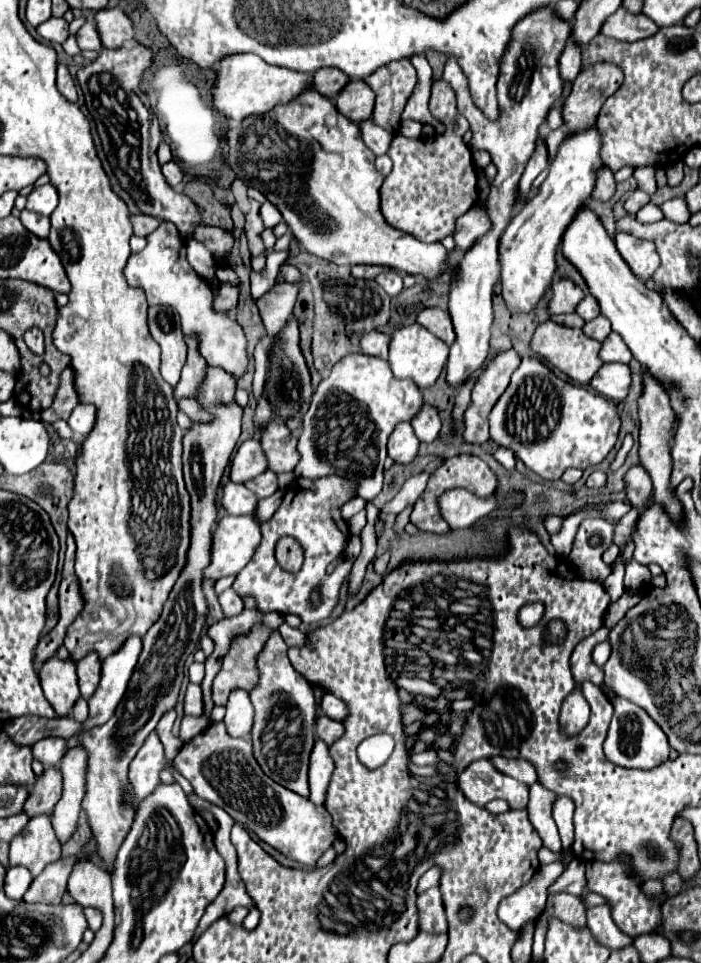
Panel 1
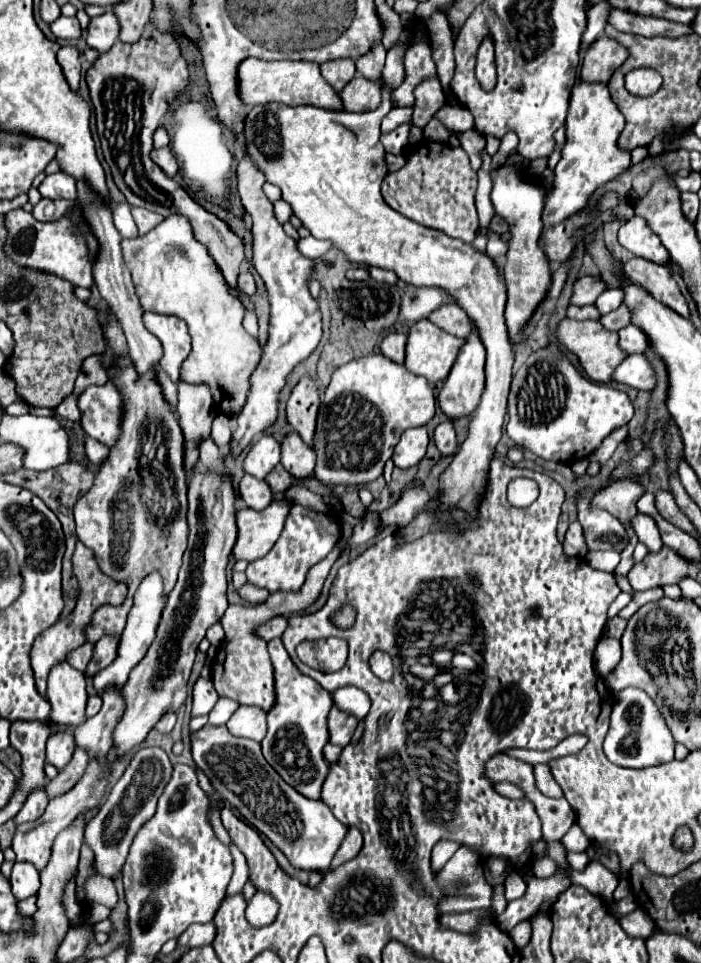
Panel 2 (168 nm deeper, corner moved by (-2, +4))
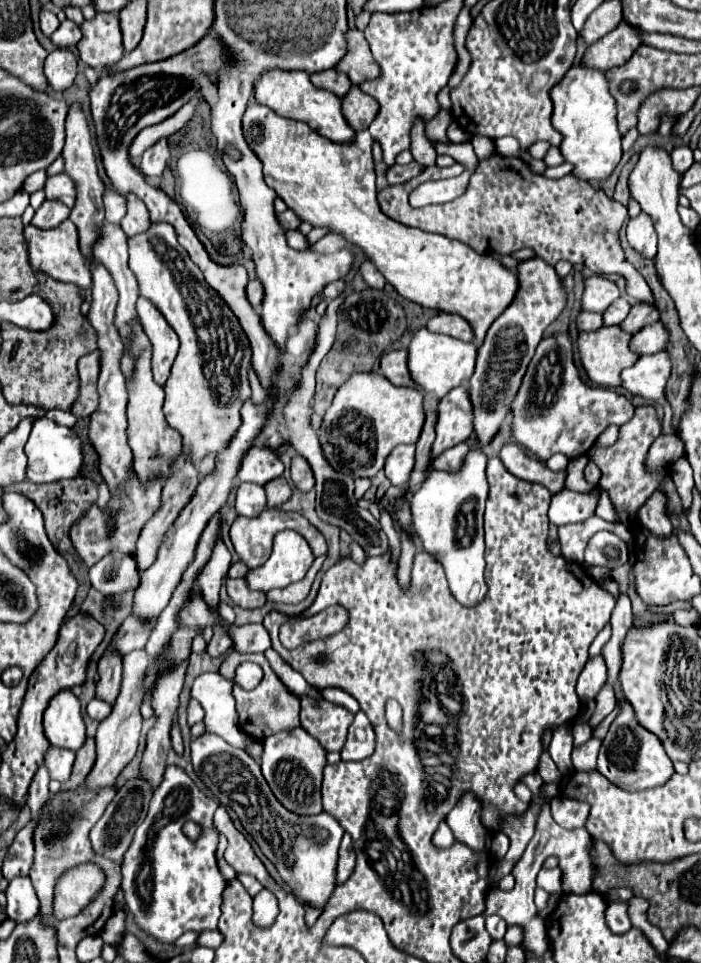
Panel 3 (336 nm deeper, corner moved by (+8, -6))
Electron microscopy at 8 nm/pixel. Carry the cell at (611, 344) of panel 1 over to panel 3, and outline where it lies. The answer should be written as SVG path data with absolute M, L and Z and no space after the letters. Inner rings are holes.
M655 322L651 326L645 326L643 330L639 330L633 340L631 340L631 350L635 350L637 354L655 354L665 350L669 342L669 332L665 330L663 322Z

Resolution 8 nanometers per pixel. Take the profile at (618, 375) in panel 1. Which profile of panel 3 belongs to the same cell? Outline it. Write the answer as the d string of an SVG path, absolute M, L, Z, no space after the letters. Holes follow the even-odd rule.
M667 352L641 356L631 368L625 368L621 374L625 390L629 390L633 396L643 396L648 401L657 402L664 407L663 434L676 433L672 428L673 412L664 394L669 374L671 374L671 360Z

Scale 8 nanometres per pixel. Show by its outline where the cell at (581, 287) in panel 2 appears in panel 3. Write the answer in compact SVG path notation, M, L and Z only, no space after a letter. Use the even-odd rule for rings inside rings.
M591 276L585 280L585 294L583 294L583 310L603 312L611 302L621 296L617 284L605 276Z

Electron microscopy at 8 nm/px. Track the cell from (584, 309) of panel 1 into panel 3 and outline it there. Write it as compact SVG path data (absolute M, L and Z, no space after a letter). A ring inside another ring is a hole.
M625 298L615 300L615 302L613 302L613 304L611 304L611 306L605 310L605 314L603 314L605 324L607 324L607 326L621 324L621 322L623 322L623 318L627 318L629 310L631 310L631 304L629 304Z

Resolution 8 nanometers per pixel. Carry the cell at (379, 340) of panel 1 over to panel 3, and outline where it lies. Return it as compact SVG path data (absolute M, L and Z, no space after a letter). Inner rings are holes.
M393 350L385 354L381 360L381 374L395 386L415 388L415 382L411 382L411 374L407 370L407 350Z

